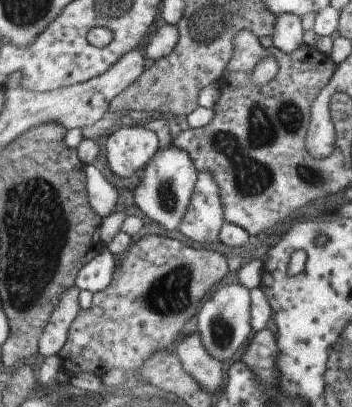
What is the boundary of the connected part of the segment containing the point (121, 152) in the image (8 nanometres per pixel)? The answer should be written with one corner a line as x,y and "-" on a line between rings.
124,126
106,141
107,163
118,177
131,177
154,158
159,149
155,131
143,126

